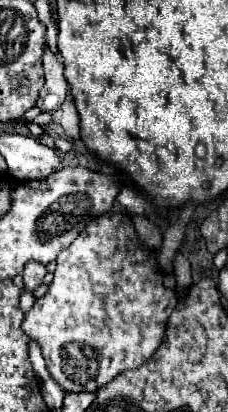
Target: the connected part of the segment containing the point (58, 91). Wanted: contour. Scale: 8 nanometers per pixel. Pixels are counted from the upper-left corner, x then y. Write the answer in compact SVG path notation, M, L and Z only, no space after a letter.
M47 44L43 50L43 72L45 72L45 86L39 92L37 106L43 112L55 112L61 108L69 88L67 88L67 80L63 76L63 64L57 60L57 56L49 50Z

